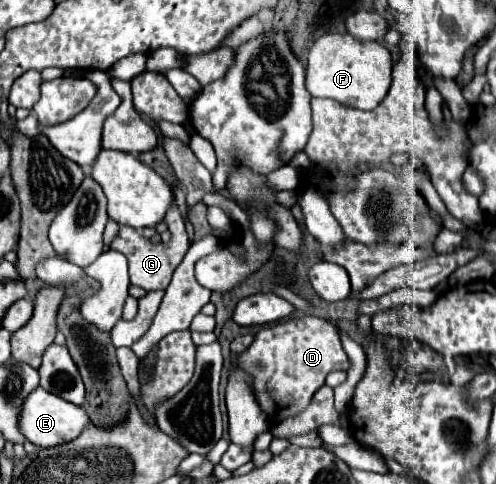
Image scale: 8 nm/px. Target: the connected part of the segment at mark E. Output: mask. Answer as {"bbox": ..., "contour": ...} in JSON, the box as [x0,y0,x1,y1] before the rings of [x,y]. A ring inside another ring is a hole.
{"bbox":[19,388,91,448],"contour":[[[37,388],[25,400],[19,424],[21,424],[21,432],[25,434],[29,442],[41,448],[53,448],[57,444],[75,440],[85,430],[85,426],[91,424],[91,418],[83,406],[73,406],[71,402],[65,402],[63,398],[57,398],[55,394],[49,394],[47,390]]]}

